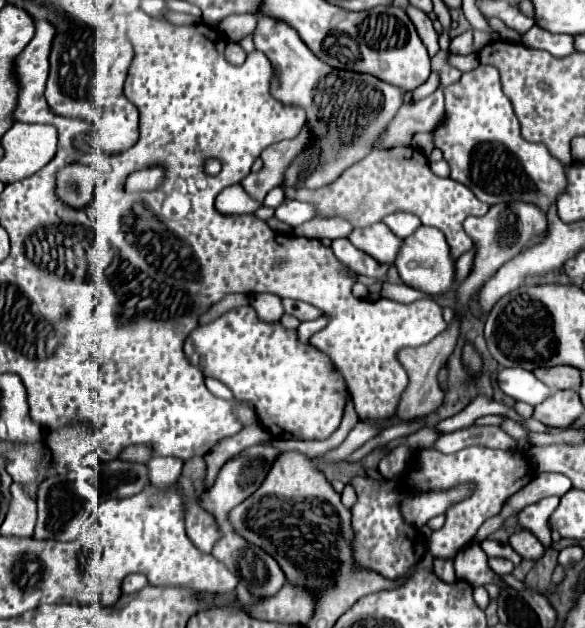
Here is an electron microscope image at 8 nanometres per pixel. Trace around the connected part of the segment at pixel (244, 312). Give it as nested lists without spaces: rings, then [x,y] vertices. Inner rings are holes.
[[[250,305],[232,309],[206,325],[198,325],[186,337],[184,353],[192,365],[202,369],[204,377],[222,381],[238,401],[250,401],[256,407],[260,425],[275,438],[328,439],[340,427],[348,389],[330,357],[310,343],[300,343],[298,333],[282,327],[280,321],[268,323],[258,319]]]

